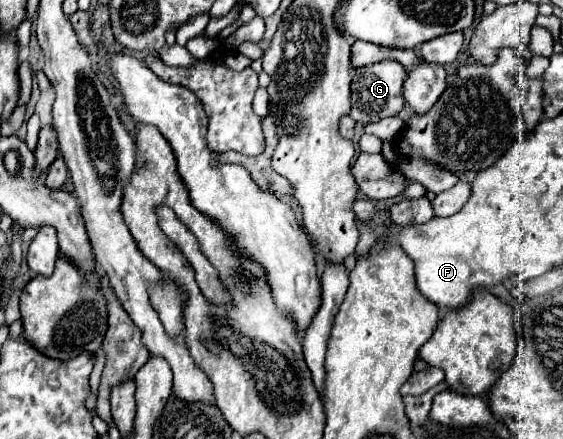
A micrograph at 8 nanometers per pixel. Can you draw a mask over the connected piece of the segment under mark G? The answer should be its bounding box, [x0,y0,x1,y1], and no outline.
[350,60,406,124]

